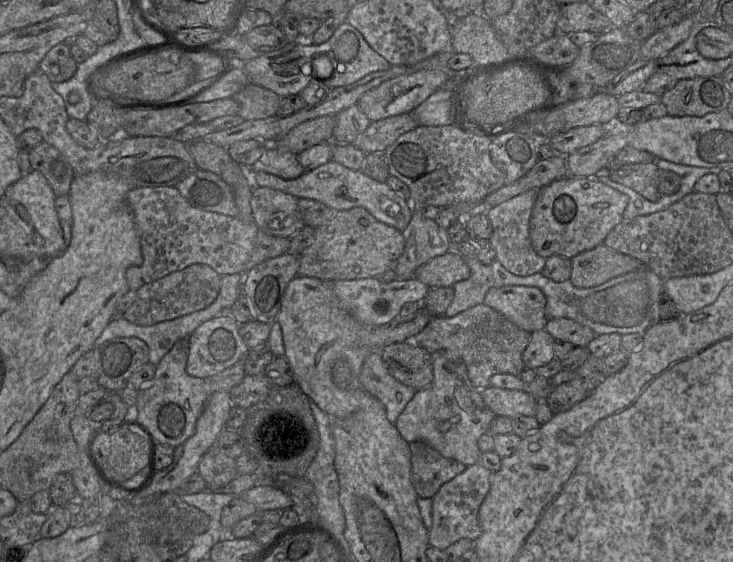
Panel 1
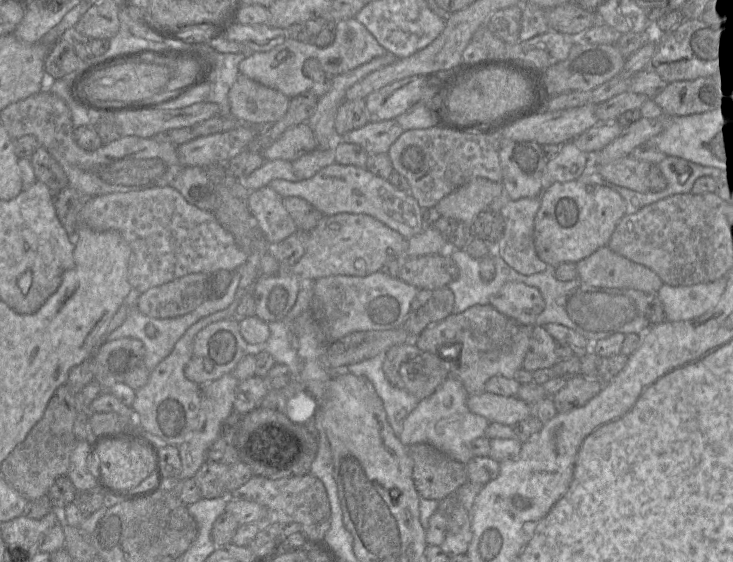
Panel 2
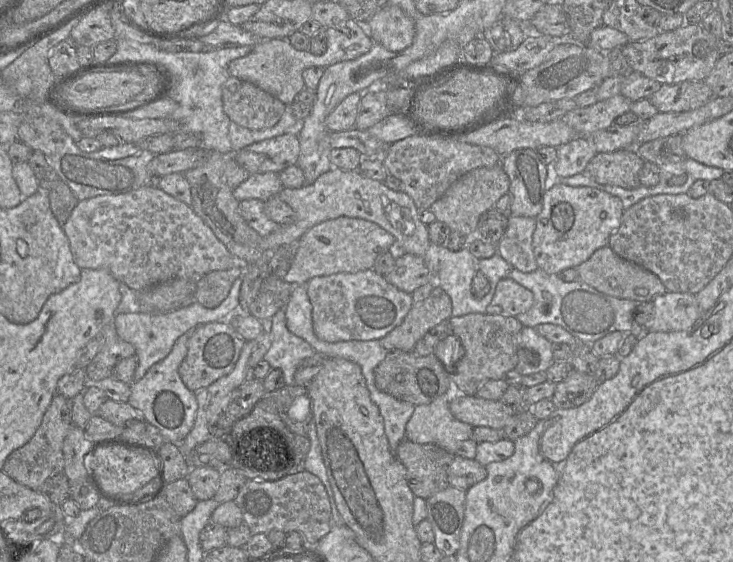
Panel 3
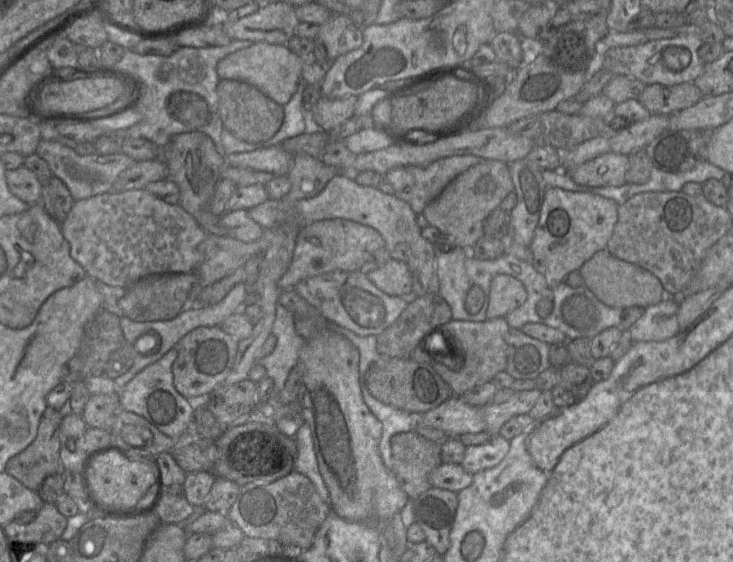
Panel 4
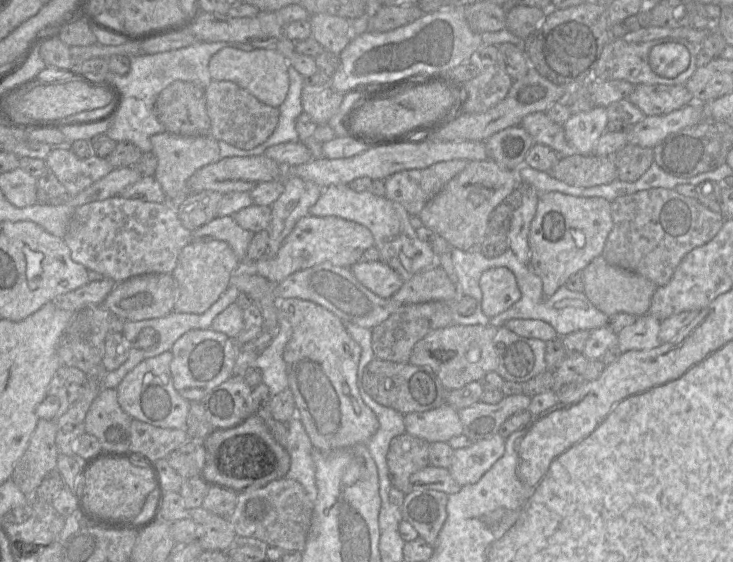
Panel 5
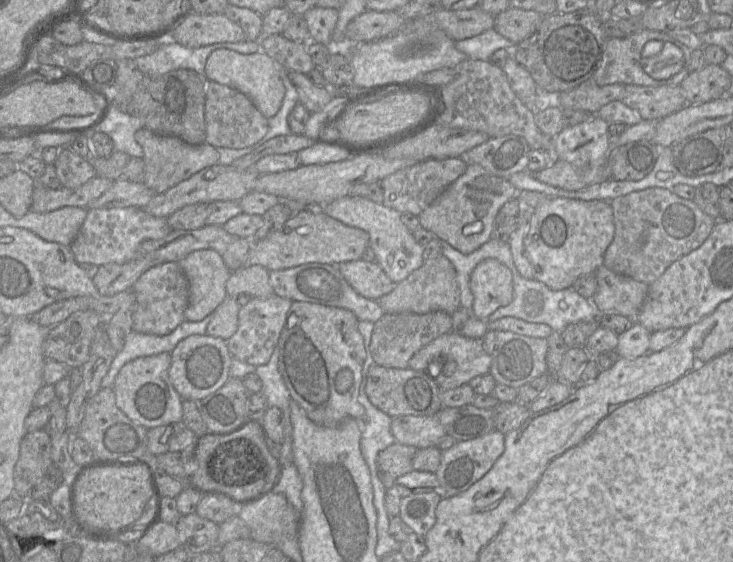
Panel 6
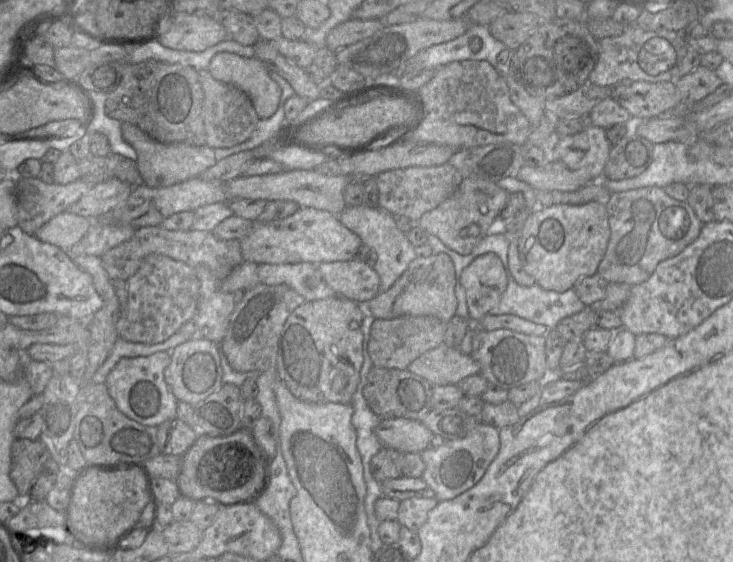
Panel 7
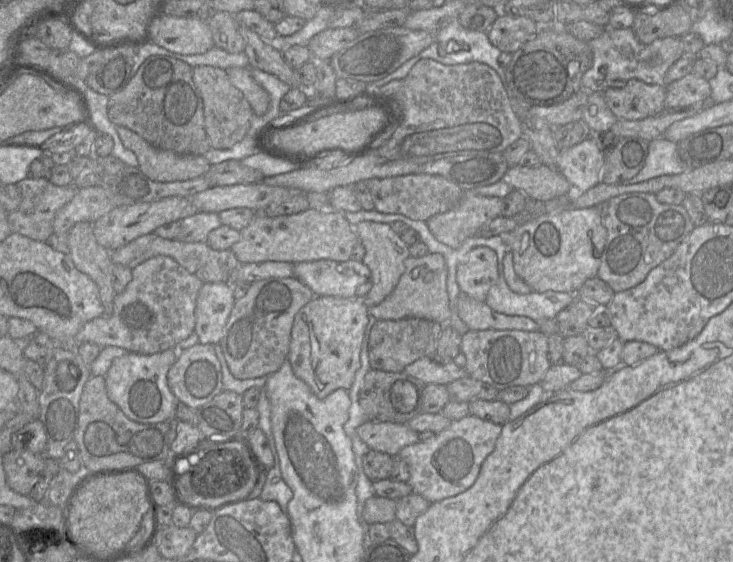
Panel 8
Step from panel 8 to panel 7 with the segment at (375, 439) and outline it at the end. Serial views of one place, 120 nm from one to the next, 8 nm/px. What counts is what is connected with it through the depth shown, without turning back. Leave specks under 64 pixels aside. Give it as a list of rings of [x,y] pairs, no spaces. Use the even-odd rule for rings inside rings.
[[[407,418],[382,419],[375,434],[383,447],[394,448],[402,453],[420,453],[430,447],[435,435],[421,421]]]

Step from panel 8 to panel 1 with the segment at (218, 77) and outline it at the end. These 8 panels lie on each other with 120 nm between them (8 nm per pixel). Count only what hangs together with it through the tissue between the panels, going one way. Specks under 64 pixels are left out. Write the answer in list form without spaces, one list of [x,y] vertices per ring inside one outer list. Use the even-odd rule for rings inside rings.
[[[249,83],[232,98],[239,106],[238,115],[244,120],[264,119],[277,114],[282,97],[262,86]]]

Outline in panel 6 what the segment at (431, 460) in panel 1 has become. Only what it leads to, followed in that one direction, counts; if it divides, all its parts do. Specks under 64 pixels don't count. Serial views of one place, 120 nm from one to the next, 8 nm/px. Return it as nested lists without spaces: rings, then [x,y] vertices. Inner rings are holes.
[[[393,443],[382,450],[377,457],[378,476],[386,489],[390,489],[396,480],[413,471],[413,459],[418,448]]]

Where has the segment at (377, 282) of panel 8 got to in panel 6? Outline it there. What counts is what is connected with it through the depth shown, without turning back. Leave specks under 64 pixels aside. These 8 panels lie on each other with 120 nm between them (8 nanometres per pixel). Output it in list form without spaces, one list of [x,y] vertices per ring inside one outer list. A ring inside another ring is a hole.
[[[346,195],[338,198],[324,207],[312,207],[323,211],[343,224],[362,229],[369,234],[370,248],[373,250],[376,262],[395,284],[403,281],[425,261],[423,246],[418,244],[413,233],[401,220],[401,213],[383,203],[378,204],[368,197]]]

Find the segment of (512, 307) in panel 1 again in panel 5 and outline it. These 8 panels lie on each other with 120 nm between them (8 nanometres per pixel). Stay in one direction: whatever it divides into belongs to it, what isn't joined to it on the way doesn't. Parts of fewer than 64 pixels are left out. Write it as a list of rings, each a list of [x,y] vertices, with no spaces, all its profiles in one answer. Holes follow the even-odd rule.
[[[506,267],[486,270],[480,277],[479,286],[482,292],[481,309],[488,318],[506,311],[521,298],[516,277]]]

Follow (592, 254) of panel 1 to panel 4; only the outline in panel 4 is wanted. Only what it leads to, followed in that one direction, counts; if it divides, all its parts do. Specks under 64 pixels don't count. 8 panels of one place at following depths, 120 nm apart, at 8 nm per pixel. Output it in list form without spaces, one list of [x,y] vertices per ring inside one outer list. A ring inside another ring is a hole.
[[[607,249],[595,253],[579,269],[584,286],[603,304],[619,309],[647,308],[664,300],[665,289],[660,280],[649,271],[614,257]]]

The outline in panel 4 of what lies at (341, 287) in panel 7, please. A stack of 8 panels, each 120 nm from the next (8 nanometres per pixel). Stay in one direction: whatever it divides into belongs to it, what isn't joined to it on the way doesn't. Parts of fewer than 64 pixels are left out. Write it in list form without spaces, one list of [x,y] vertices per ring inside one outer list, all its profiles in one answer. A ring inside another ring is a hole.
[[[390,259],[384,266],[366,270],[368,279],[383,293],[395,297],[412,297],[412,276],[407,265]]]

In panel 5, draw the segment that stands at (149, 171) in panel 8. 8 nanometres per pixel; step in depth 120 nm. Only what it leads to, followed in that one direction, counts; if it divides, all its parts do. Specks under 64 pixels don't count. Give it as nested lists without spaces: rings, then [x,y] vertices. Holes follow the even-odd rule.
[[[163,132],[153,135],[150,141],[157,158],[154,177],[161,185],[169,203],[177,203],[187,196],[186,182],[193,173],[221,159],[218,141],[211,135],[182,136]]]

